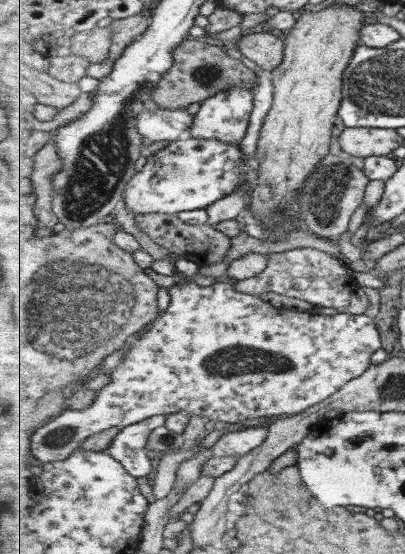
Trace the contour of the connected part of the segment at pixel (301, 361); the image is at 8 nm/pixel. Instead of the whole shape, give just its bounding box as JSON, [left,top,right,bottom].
[32,282,383,463]

